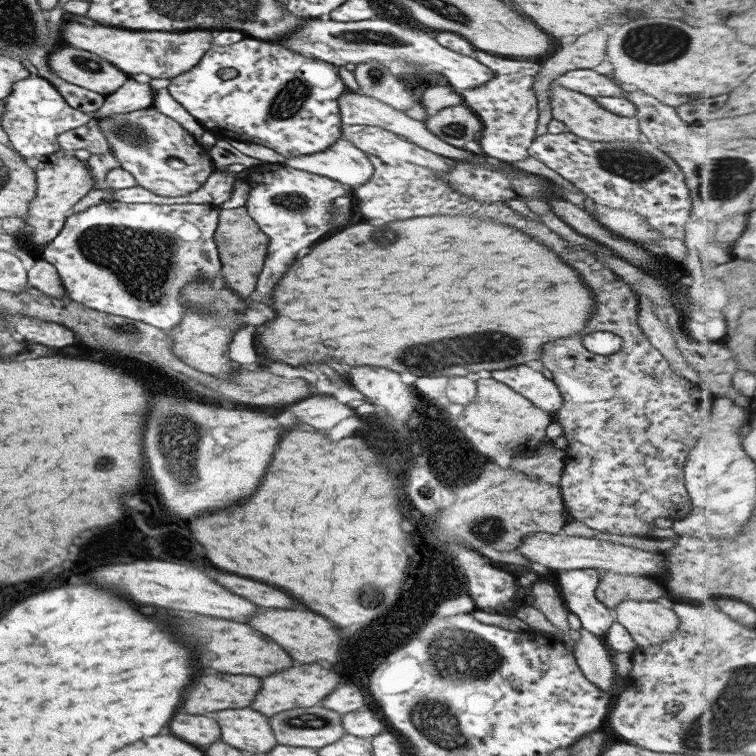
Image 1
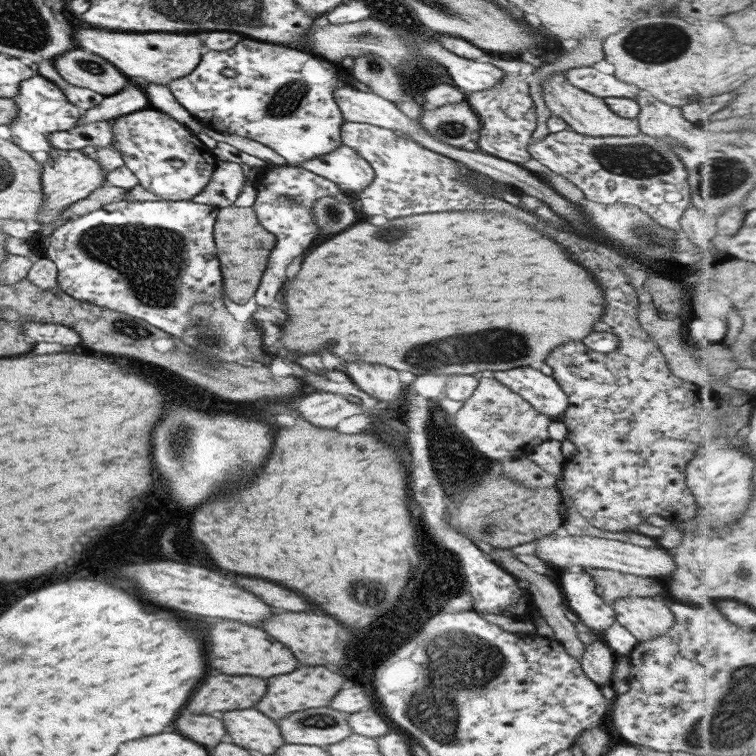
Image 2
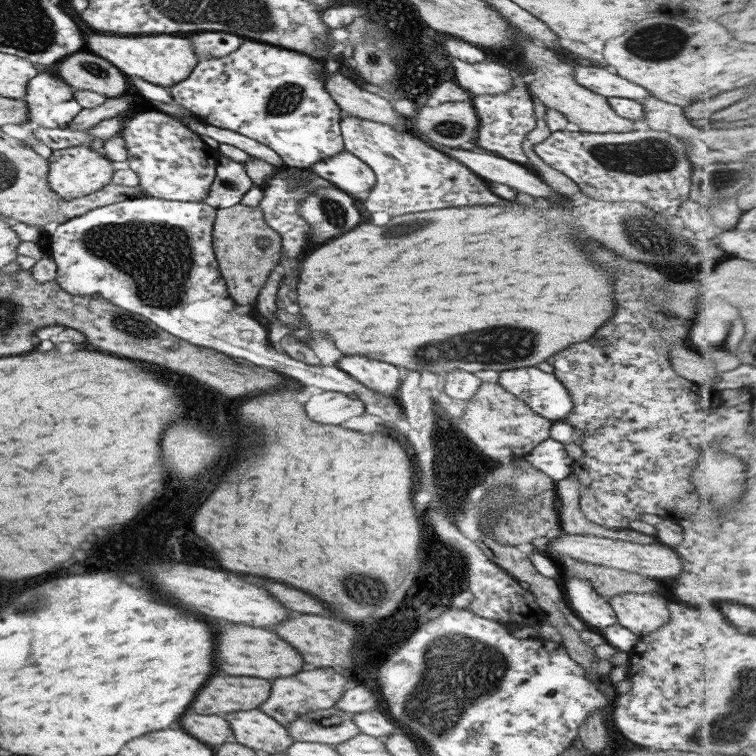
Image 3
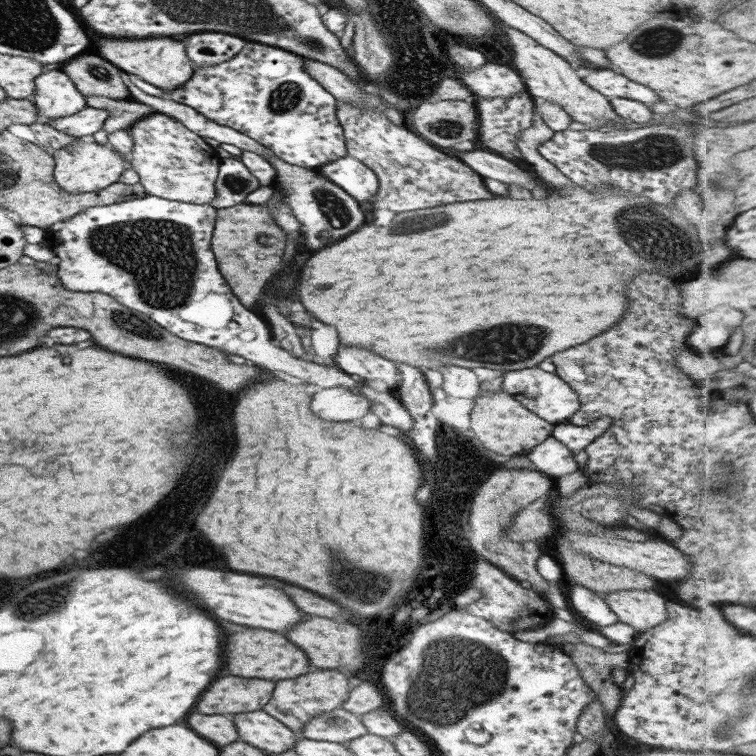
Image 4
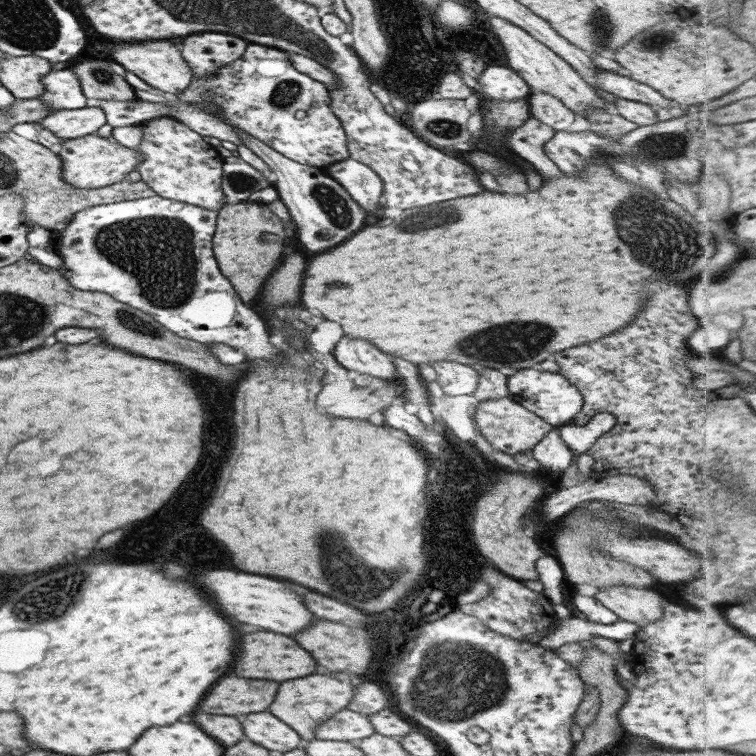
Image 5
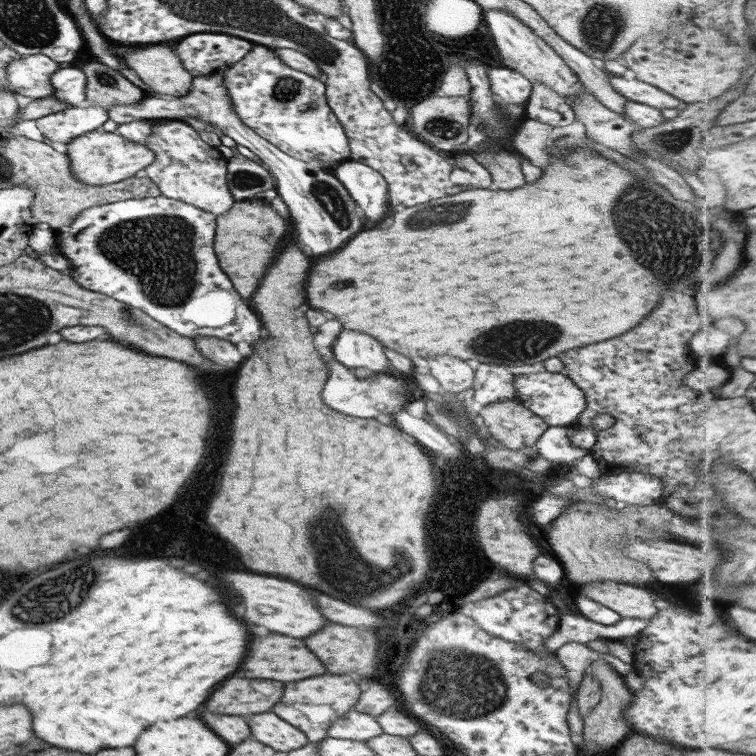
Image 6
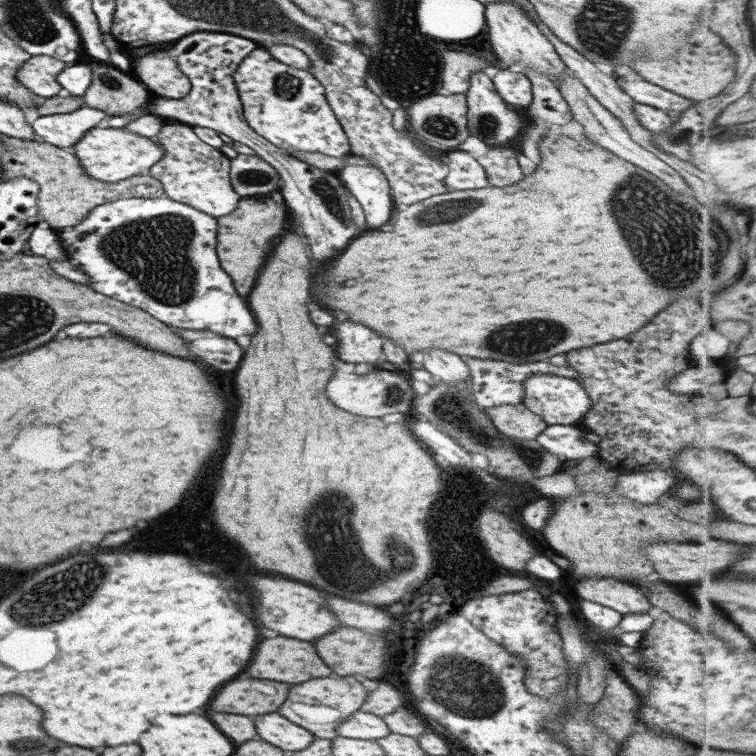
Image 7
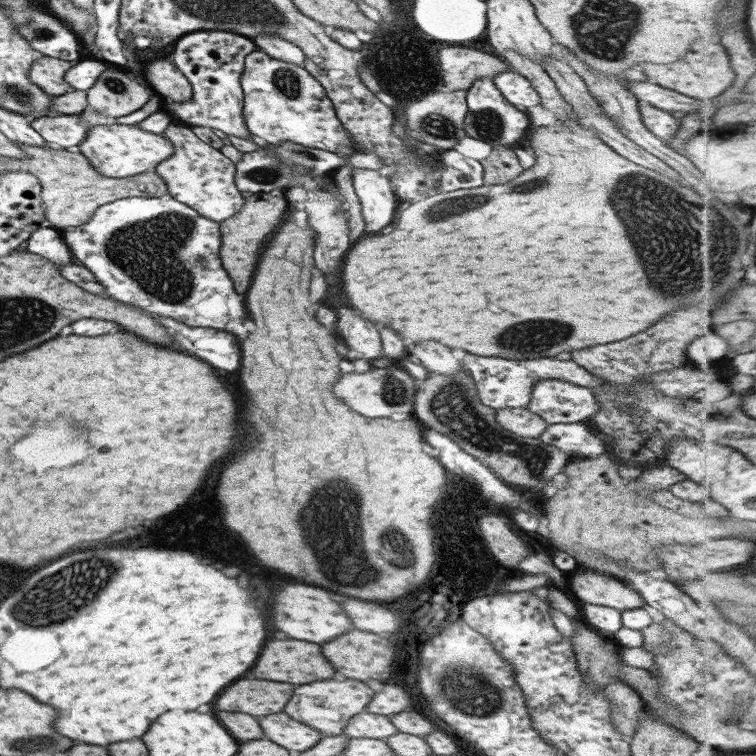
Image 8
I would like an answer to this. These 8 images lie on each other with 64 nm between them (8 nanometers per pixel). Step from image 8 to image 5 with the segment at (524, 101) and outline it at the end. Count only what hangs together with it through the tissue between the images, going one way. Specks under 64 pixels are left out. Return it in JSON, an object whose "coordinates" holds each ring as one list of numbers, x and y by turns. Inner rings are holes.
{"coordinates":[[503,65,486,66,478,75,478,82,469,82,475,92,490,100,516,100,531,94,528,82,515,70]]}

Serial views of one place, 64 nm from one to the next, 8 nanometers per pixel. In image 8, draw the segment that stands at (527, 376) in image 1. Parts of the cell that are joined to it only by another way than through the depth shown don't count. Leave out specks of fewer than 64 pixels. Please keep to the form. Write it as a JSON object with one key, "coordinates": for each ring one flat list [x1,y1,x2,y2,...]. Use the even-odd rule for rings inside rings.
{"coordinates":[[542,379,532,385,527,406,554,428,556,424,589,420,600,404,592,389,560,379]]}

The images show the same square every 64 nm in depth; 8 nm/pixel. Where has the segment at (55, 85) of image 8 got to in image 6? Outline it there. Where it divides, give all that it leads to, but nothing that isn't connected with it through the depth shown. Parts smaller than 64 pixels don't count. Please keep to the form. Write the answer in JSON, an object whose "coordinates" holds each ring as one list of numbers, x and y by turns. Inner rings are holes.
{"coordinates":[[28,55,6,65,6,80,16,94,41,99,52,96,50,76,60,69,60,63,46,55]]}

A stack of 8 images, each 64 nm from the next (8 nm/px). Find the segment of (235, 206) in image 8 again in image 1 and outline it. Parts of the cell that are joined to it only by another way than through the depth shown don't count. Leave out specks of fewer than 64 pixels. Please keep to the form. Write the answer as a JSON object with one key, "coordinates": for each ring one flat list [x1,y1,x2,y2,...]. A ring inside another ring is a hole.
{"coordinates":[[154,106,95,119,106,136,119,168,128,171,137,185,161,197,181,197,198,191,215,172,208,152,175,119]]}

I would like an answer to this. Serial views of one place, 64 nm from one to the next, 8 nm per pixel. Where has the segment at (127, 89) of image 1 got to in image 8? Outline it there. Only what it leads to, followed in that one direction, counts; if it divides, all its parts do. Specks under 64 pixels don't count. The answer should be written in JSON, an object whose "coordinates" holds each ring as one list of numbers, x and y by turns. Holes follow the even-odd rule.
{"coordinates":[[81,113,42,116,35,118,31,125,50,146,62,146,67,149,80,145,87,135,86,126,80,123,80,115]]}

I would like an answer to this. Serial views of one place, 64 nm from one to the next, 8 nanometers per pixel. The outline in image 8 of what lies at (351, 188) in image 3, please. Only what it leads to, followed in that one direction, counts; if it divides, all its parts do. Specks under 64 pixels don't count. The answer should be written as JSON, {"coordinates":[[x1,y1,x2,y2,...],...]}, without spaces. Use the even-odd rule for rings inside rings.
{"coordinates":[[355,168,351,172,351,179,364,217,364,232,378,232,388,226,401,207,390,179,379,170]]}

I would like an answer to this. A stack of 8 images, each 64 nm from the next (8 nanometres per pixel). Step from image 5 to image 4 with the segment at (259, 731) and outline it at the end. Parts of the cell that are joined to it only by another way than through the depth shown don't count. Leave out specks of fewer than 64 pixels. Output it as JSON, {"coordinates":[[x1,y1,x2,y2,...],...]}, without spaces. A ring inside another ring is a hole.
{"coordinates":[[264,710,234,714,232,722,236,724,242,742,260,748,268,754,274,752,276,755,289,751,298,741,294,731,268,716]]}

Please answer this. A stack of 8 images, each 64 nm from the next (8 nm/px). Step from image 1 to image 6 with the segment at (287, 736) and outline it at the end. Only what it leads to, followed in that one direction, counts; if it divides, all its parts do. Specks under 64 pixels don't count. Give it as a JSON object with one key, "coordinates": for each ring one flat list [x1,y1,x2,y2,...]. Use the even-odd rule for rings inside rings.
{"coordinates":[[350,710,330,723,326,736,328,738,367,741,382,735,382,733,384,733,384,730,376,722,376,717,356,710]]}

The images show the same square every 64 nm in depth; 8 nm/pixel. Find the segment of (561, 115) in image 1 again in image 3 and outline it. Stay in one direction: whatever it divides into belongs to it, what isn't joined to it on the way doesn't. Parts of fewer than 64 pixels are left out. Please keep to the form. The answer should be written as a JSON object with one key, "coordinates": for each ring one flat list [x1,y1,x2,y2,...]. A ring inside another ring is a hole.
{"coordinates":[[517,34,517,42,523,48,523,64,527,73,529,92,534,92,543,105,552,110,558,110,566,116,566,120,580,127,582,132,594,132,594,134,608,134,608,132,634,132,634,121,618,116,608,104,605,96,596,94,584,86,580,86,574,80,574,66,563,62,552,49,537,44,530,37]]}

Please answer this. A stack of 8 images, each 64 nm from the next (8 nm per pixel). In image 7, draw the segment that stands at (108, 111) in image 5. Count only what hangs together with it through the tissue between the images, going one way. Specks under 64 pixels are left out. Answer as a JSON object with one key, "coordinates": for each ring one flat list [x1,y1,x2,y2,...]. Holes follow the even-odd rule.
{"coordinates":[[194,32,178,39,177,44,167,52,176,57,178,67,191,82,190,93,174,101,166,97,151,96,148,113,162,116,168,121,184,123,191,127,212,128,220,136,226,135,234,142,248,146,260,159,270,164,282,180,278,190,284,205,296,218,300,216,302,234,318,262,328,262,338,256,358,232,358,225,352,220,348,191,336,173,324,172,310,164,292,158,254,132,243,116,242,102,236,92,234,71,259,44,255,41,226,32]]}

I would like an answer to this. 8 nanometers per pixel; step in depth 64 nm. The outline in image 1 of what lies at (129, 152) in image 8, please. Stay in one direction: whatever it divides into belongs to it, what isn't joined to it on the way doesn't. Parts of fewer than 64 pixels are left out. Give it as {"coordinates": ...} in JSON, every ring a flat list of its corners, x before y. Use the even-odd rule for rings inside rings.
{"coordinates":[[60,150,38,164,35,169,36,195,29,203,28,215,24,218,32,229,28,229,28,233,21,237,23,244,47,245,52,242,62,230,65,217,71,214,72,208,90,189,94,189,94,180,87,172,85,163,77,160,72,152]]}

